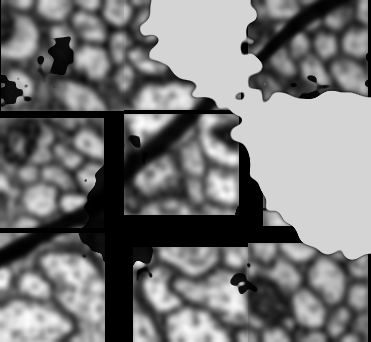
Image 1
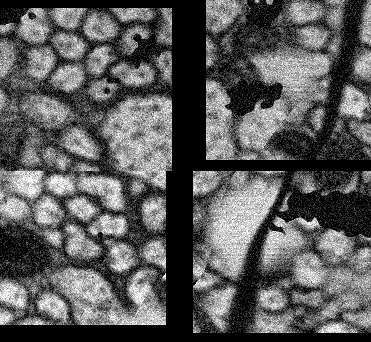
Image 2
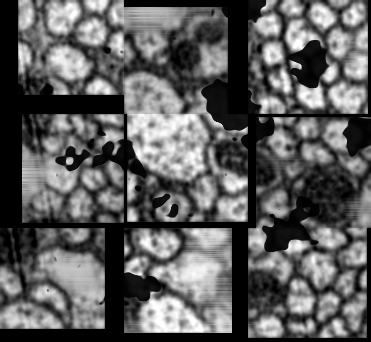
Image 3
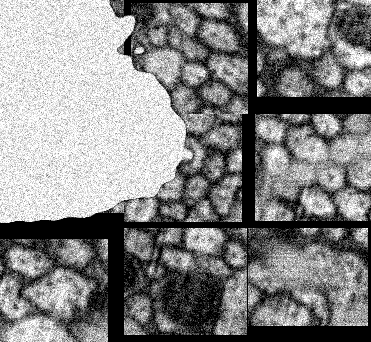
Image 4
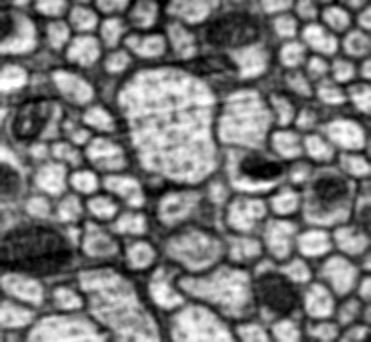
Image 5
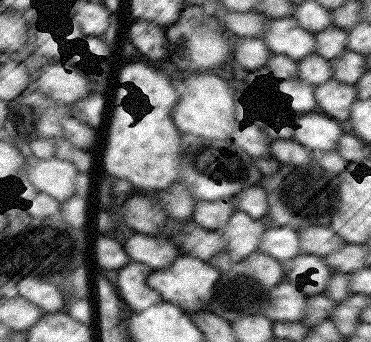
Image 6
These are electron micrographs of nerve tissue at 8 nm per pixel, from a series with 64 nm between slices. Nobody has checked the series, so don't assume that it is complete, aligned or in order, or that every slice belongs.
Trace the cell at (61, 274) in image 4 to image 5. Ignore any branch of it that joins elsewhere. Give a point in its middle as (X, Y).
(229, 289)

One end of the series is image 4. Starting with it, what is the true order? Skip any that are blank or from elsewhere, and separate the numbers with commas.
4, 6, 3, 2, 1, 5

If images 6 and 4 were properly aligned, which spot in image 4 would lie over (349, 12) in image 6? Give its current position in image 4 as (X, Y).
(362, 119)

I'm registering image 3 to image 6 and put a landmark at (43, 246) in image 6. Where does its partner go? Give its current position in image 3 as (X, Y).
(3, 232)

